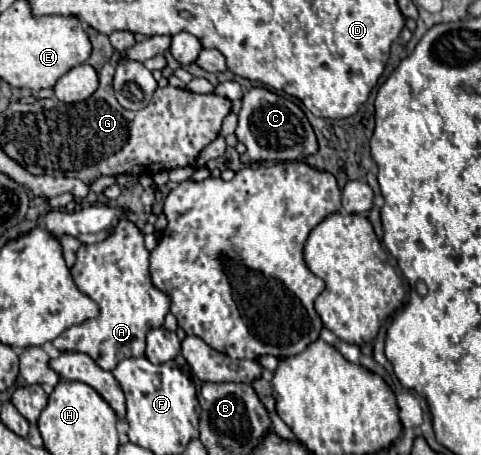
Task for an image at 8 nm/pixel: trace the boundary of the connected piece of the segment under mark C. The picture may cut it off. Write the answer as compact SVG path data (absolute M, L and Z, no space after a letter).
M252 88L242 98L242 108L238 114L236 128L238 142L246 146L246 158L260 162L286 162L286 160L304 160L318 150L314 130L302 112L302 108L286 96L270 92L268 88Z

